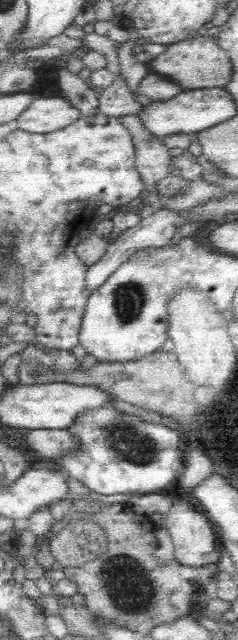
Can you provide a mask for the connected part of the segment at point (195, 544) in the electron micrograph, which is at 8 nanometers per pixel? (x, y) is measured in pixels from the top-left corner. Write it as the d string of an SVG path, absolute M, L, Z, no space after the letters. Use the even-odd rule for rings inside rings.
M181 498L172 502L163 526L171 536L177 562L198 568L217 562L215 529L209 518L189 502Z

